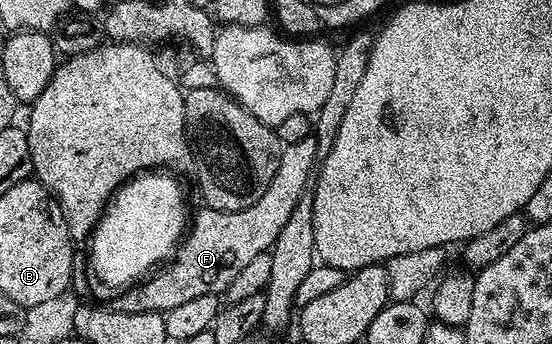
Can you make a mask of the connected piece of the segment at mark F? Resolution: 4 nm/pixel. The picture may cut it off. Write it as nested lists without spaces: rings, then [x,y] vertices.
[[[307,133],[304,139],[299,139],[296,143],[288,142],[283,148],[277,173],[273,173],[269,189],[265,189],[265,193],[253,201],[249,209],[218,211],[204,206],[203,211],[196,215],[194,212],[189,230],[170,262],[138,285],[120,290],[116,294],[120,295],[113,300],[115,310],[125,313],[166,313],[184,301],[226,292],[233,279],[253,257],[262,251],[270,251],[275,246],[277,233],[281,233],[285,221],[289,221],[289,213],[293,213],[293,209],[297,209],[297,201],[308,194],[317,167],[316,153],[317,141],[314,134]]]

